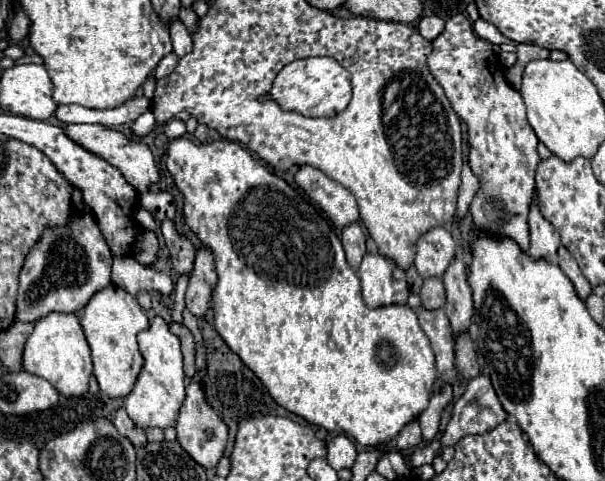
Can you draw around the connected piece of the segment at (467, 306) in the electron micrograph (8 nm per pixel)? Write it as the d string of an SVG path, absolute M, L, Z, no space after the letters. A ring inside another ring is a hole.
M453 260L443 274L443 284L447 290L447 304L443 310L451 322L453 336L465 334L471 326L473 316L473 300L471 300L471 288L467 284L465 262Z

